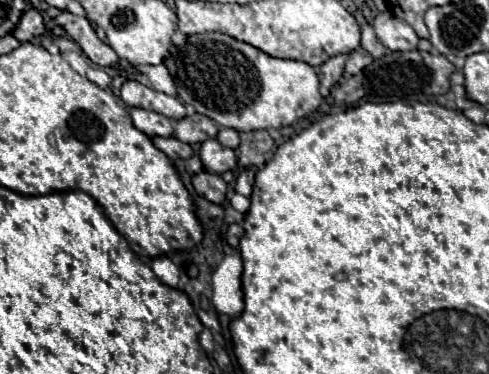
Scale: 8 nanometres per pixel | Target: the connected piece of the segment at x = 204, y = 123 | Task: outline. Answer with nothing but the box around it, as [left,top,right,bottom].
[175,114,219,144]

